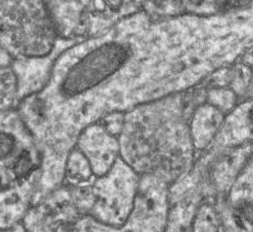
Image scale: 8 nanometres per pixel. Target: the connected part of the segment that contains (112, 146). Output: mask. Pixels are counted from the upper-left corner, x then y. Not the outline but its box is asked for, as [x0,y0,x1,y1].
[76,122,120,177]

